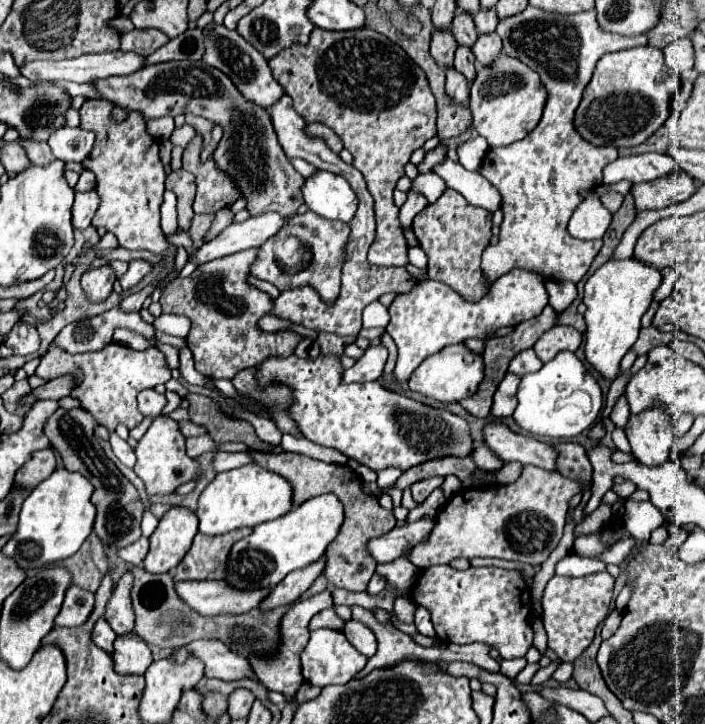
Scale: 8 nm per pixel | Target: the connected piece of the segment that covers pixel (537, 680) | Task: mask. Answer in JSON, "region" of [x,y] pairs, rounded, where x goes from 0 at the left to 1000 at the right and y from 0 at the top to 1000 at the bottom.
{"region":[[[780,914],[774,923],[766,923],[760,931],[757,931],[757,936],[755,936],[755,945],[757,948],[763,948],[763,945],[772,945],[783,931],[786,931],[786,925],[791,923],[791,914]]]}

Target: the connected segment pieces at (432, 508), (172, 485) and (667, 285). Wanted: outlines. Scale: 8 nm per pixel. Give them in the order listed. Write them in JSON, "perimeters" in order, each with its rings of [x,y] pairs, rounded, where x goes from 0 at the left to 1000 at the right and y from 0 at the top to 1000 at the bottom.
{"perimeters":[[[[618,674],[618,677],[599,693],[599,699],[582,704],[576,721],[587,721],[587,718],[596,718],[596,715],[601,715],[601,713],[618,713],[618,710],[624,707],[624,702],[630,699],[630,693],[633,693],[633,691],[630,691],[627,674]]],[[[224,575],[216,580],[210,597],[199,605],[193,616],[193,644],[190,652],[204,663],[210,685],[216,682],[241,682],[247,680],[255,669],[267,663],[278,663],[284,655],[281,641],[264,627],[261,616],[261,602],[252,591],[252,583],[244,580],[241,575]]],[[[942,370],[939,378],[942,378],[942,387],[939,387],[936,398],[928,403],[928,414],[933,414],[933,417],[939,417],[956,398],[956,373],[953,370]]]]}

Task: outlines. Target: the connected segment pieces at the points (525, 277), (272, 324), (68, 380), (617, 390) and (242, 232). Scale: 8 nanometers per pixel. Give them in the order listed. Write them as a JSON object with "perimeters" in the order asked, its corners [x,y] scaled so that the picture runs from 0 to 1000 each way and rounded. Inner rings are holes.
{"perimeters":[[[[738,370],[709,381],[681,417],[661,417],[638,395],[618,387],[593,390],[582,403],[565,406],[550,423],[553,448],[548,459],[559,467],[565,478],[565,500],[556,519],[565,528],[579,528],[582,517],[596,506],[596,500],[618,489],[630,478],[655,475],[664,467],[687,470],[706,453],[732,450],[743,442],[760,439],[774,420],[777,403],[772,398],[772,384]]],[[[377,434],[366,448],[369,448],[369,453],[377,456],[377,459],[394,459],[394,456],[400,456],[400,453],[411,453],[411,450],[414,450],[411,442],[403,442],[403,439],[389,436],[389,434]]],[[[85,519],[85,522],[77,522],[71,528],[65,528],[62,533],[57,536],[48,536],[43,544],[51,547],[54,552],[85,552],[91,547],[99,544],[99,536],[105,533],[105,522],[102,519]]],[[[877,519],[871,528],[868,528],[868,533],[865,533],[865,541],[862,541],[862,547],[860,547],[860,566],[857,566],[857,575],[862,575],[865,572],[865,566],[868,566],[868,561],[871,561],[871,555],[874,555],[874,550],[885,541],[885,533],[888,533],[888,519]]],[[[389,293],[352,301],[340,309],[326,309],[306,329],[278,343],[275,351],[267,354],[267,359],[284,367],[284,365],[292,365],[295,359],[306,359],[306,356],[315,356],[315,354],[323,354],[349,343],[372,340],[383,326],[394,323],[400,309],[403,304]]]]}

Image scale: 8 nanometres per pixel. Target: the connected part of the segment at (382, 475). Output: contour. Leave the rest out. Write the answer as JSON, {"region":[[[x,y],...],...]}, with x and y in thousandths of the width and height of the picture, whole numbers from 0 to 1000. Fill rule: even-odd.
{"region":[[[553,644],[553,646],[542,646],[542,649],[536,649],[533,655],[536,655],[536,663],[533,663],[536,671],[539,671],[539,674],[550,674],[550,671],[556,671],[559,663],[570,655],[570,649]]]}

